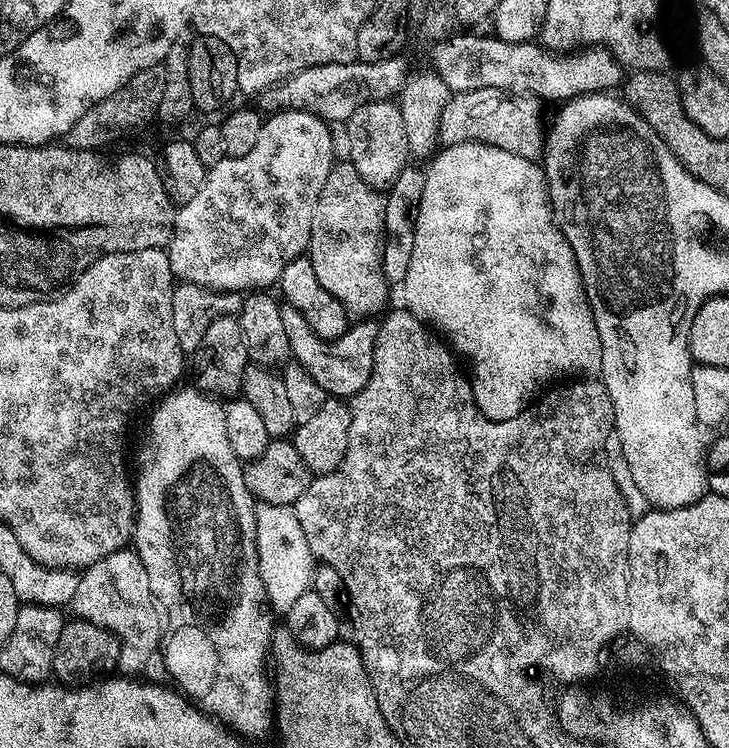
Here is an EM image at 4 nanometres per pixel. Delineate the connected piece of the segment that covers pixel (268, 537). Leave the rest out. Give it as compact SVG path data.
M256 504L256 545L258 546L258 570L266 586L268 602L277 613L287 614L290 606L312 588L312 576L318 561L312 555L310 542L302 534L295 507L290 504Z

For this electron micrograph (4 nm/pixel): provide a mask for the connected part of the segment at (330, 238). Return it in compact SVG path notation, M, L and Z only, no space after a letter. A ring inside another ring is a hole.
M351 162L343 163L333 163L330 174L326 174L326 186L322 186L318 206L314 210L314 226L310 230L310 242L306 255L314 266L314 274L318 282L322 282L322 287L330 290L330 294L334 294L338 302L342 302L349 317L376 318L389 307L387 304L390 285L382 270L385 193L370 187L362 178L362 174L354 170Z

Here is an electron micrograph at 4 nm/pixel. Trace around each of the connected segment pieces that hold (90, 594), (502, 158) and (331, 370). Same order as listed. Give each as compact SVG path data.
M135 550L115 552L83 569L79 573L78 590L74 590L70 608L76 611L73 613L79 619L102 626L116 636L116 641L120 643L118 668L121 673L143 673L150 654L161 647L162 612L152 597L146 566L142 566Z
M466 140L462 144L449 144L441 147L431 157L430 163L432 165L427 165L424 173L426 190L422 190L420 211L416 213L414 250L410 253L410 266L406 269L406 278L402 285L403 307L435 329L461 357L464 355L466 359L472 360L470 383L474 402L480 413L491 420L509 420L533 403L537 393L545 386L551 385L553 383L551 380L555 376L564 376L560 378L599 377L602 370L602 342L598 334L598 326L590 310L590 302L580 277L578 262L574 258L574 250L562 234L552 211L552 204L548 200L548 182L544 178L543 167L510 150L504 150L494 144L483 144L479 140Z
M281 303L282 322L286 329L286 338L290 342L292 360L301 364L322 386L322 390L332 398L351 398L366 386L366 382L372 373L372 362L374 360L374 346L376 345L377 325L372 322L356 322L349 327L348 331L342 333L335 340L323 340L310 330L306 318L294 306Z

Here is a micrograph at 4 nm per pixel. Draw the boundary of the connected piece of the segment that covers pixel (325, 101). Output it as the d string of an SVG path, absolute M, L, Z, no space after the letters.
M403 55L391 56L378 62L351 60L350 62L330 62L310 66L298 74L289 76L273 88L268 88L259 97L258 104L265 113L271 114L281 110L309 112L319 116L325 122L340 120L347 122L362 106L379 100L392 100L399 97L401 90L410 79L408 64Z

